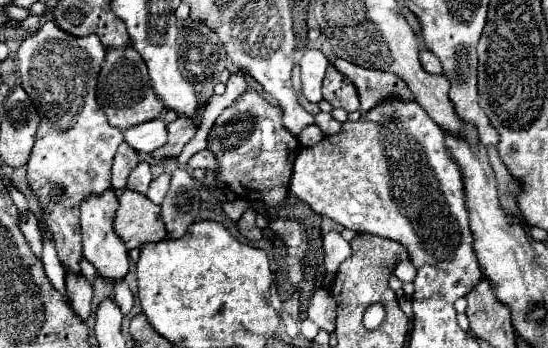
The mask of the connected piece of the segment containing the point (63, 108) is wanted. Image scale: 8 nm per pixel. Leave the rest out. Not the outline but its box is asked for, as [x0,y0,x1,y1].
[16,20,124,272]

